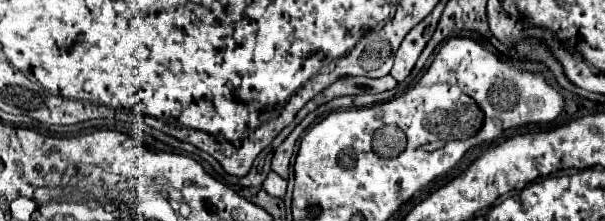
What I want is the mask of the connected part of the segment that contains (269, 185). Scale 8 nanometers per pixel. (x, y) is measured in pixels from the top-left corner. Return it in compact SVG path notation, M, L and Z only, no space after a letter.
M269 172L267 178L265 178L265 182L263 182L263 188L265 188L269 194L273 194L275 198L283 198L283 196L285 196L285 190L287 190L287 180L281 178L281 176L275 174L275 172Z

